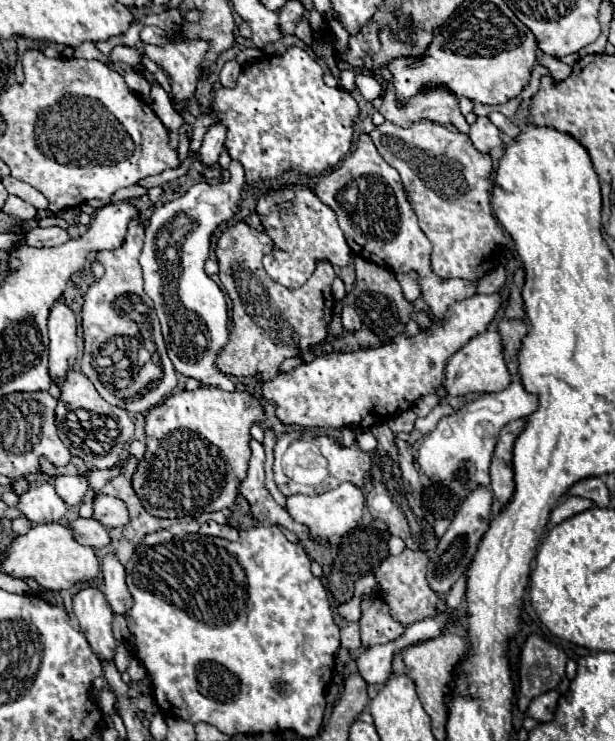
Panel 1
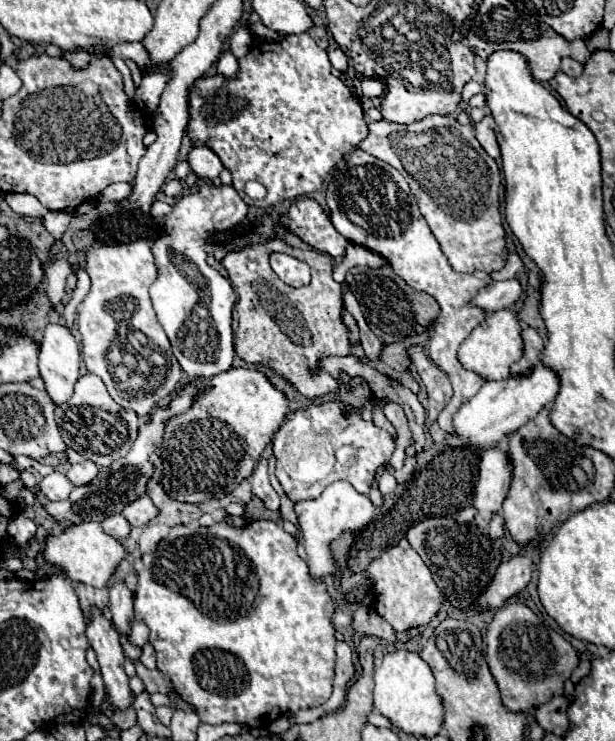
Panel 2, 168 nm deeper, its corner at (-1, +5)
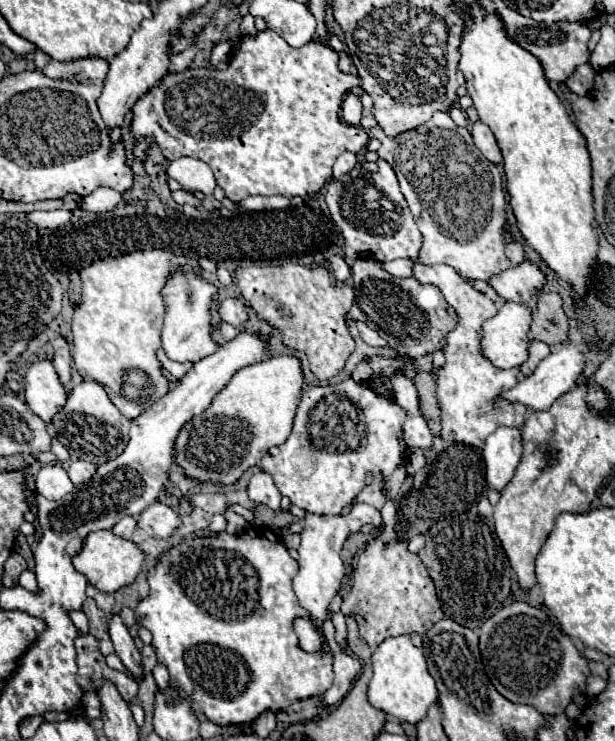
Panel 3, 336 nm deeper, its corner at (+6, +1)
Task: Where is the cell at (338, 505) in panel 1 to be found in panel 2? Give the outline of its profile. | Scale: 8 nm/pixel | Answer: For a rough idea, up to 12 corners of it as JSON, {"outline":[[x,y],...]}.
{"outline":[[347,481],[295,503],[313,579],[335,577],[329,549],[375,515]]}

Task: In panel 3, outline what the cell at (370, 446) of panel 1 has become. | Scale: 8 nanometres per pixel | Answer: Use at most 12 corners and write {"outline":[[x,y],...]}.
{"outline":[[365,362],[354,369],[351,377],[357,383],[368,383],[374,373]]}

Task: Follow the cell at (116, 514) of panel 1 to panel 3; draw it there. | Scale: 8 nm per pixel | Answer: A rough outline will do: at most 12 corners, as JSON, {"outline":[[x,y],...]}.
{"outline":[[156,501],[138,517],[138,527],[154,537],[170,537],[178,515]]}

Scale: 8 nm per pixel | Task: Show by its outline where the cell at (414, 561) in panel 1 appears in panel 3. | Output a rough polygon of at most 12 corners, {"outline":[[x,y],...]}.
{"outline":[[392,525],[360,553],[342,613],[370,649],[444,617]]}

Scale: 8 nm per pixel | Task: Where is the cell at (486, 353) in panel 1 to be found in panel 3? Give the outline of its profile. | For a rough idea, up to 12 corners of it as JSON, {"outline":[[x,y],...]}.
{"outline":[[504,303],[480,329],[498,369],[528,357],[530,309]]}

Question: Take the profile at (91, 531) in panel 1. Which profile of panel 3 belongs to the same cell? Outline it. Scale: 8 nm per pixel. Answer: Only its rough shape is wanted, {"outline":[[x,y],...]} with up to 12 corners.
{"outline":[[122,517],[112,533],[130,539],[136,529],[134,517]]}

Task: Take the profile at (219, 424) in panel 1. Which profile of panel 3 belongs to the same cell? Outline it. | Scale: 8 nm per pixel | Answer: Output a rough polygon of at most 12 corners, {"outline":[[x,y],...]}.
{"outline":[[296,357],[236,371],[180,429],[174,463],[234,485],[288,439]]}

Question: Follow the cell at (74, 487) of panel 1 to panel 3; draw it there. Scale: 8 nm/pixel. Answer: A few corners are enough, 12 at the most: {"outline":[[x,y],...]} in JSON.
{"outline":[[74,461],[68,477],[74,485],[90,481],[96,465]]}

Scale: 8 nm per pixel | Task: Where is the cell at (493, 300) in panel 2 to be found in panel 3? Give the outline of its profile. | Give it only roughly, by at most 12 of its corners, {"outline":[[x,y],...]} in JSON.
{"outline":[[530,261],[490,279],[498,297],[526,303],[544,283]]}

